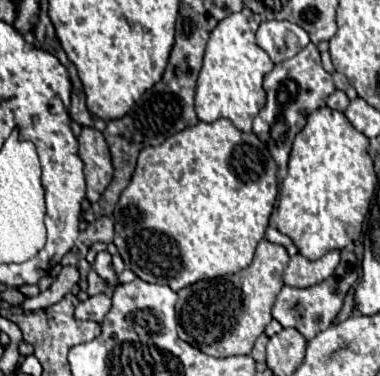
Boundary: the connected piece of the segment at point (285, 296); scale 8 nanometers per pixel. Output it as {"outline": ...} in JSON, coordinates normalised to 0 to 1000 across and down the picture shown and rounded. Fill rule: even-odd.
{"outline":[[[900,665],[900,691],[889,702],[889,713],[879,718],[879,729],[858,745],[847,745],[832,761],[811,761],[811,766],[774,766],[774,761],[747,761],[742,777],[732,782],[721,819],[716,819],[716,840],[747,867],[768,867],[779,872],[805,904],[821,904],[837,883],[858,878],[874,851],[884,846],[884,835],[900,819],[905,787],[916,782],[916,771],[937,755],[942,745],[942,707],[937,707],[937,681],[916,665]]]}

